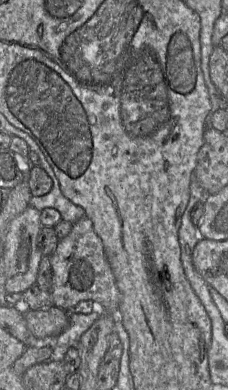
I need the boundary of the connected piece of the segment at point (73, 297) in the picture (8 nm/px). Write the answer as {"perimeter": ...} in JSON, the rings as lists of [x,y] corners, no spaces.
{"perimeter":[[[84,216],[72,224],[70,233],[59,240],[50,255],[53,305],[72,313],[72,308],[83,300],[91,300],[107,312],[117,314],[120,291],[104,252],[102,240],[93,228],[92,221]]]}

